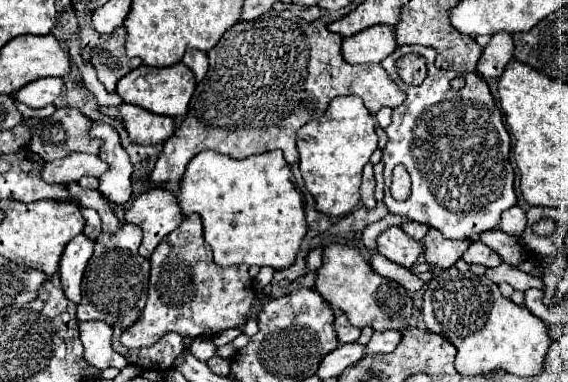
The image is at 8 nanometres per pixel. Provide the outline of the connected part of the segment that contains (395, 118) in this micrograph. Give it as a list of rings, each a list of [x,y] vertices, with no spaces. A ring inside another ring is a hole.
[[[398,46],[388,58],[384,58],[380,64],[386,70],[386,74],[396,82],[398,88],[406,92],[406,100],[392,110],[392,122],[386,128],[388,134],[388,144],[384,146],[384,156],[382,162],[386,164],[384,168],[384,204],[388,206],[390,212],[408,216],[414,222],[438,228],[446,238],[470,238],[478,240],[478,236],[486,230],[498,228],[500,224],[500,214],[508,210],[510,206],[516,204],[516,194],[514,194],[514,170],[508,160],[510,152],[510,136],[502,124],[502,114],[494,104],[494,98],[488,90],[488,84],[482,76],[474,72],[454,72],[454,70],[440,70],[434,66],[436,52],[430,46]],[[408,52],[416,52],[424,56],[428,74],[420,86],[410,86],[400,80],[396,74],[394,62],[402,58]],[[462,76],[466,80],[466,86],[458,92],[450,90],[450,80]],[[402,162],[412,178],[412,194],[404,202],[396,202],[390,194],[390,182],[392,182],[392,170],[394,166]]]

